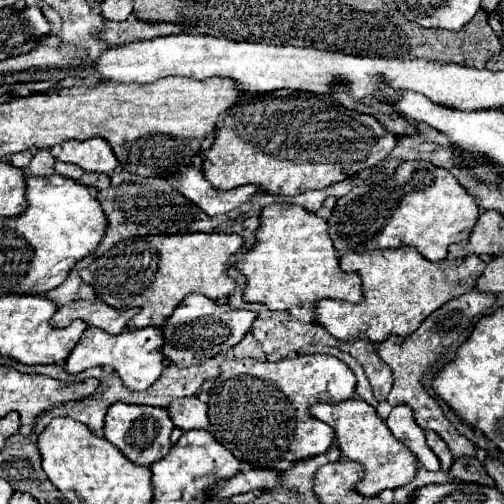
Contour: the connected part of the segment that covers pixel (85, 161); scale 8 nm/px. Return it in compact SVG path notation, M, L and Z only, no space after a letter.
M93 137L93 139L85 139L85 141L69 139L69 141L55 145L49 151L57 161L79 165L81 169L91 171L91 173L109 175L119 165L117 157L113 155L111 145L105 143L105 139L101 139L101 137Z

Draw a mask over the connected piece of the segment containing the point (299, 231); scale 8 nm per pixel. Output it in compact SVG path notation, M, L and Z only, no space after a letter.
M267 205L261 213L255 241L253 249L237 261L237 267L247 277L245 301L263 303L273 311L289 311L291 307L315 305L321 299L343 299L349 303L363 299L359 273L341 269L339 253L329 237L329 223L301 205Z

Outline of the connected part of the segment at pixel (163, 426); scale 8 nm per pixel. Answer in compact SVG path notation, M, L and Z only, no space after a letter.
M115 403L109 407L105 417L105 439L109 439L125 457L139 465L151 465L153 461L161 459L163 453L171 449L169 435L173 431L173 421L169 419L167 409L161 407L147 407L147 405L127 405Z

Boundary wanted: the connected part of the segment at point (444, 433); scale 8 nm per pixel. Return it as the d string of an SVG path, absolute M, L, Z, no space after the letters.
M471 289L469 293L445 303L443 307L439 307L437 311L433 311L423 323L421 327L409 335L409 337L389 337L385 339L381 345L379 345L379 357L391 367L393 371L393 389L391 393L387 395L387 401L389 405L399 405L399 403L405 403L413 409L413 415L415 415L415 421L421 429L431 429L435 431L451 449L451 453L455 457L463 457L463 455L475 455L475 445L463 437L461 433L457 433L457 429L453 427L453 423L445 417L443 409L439 407L439 403L427 393L427 389L423 387L423 379L425 375L429 373L429 369L433 365L439 365L443 355L447 355L449 351L449 345L457 345L457 343L463 343L473 325L487 313L493 311L493 305L495 305L497 297L493 293L485 293L485 291L479 291L479 289Z

